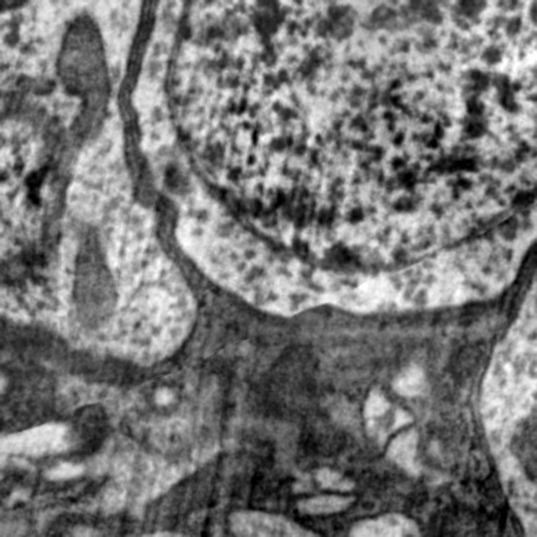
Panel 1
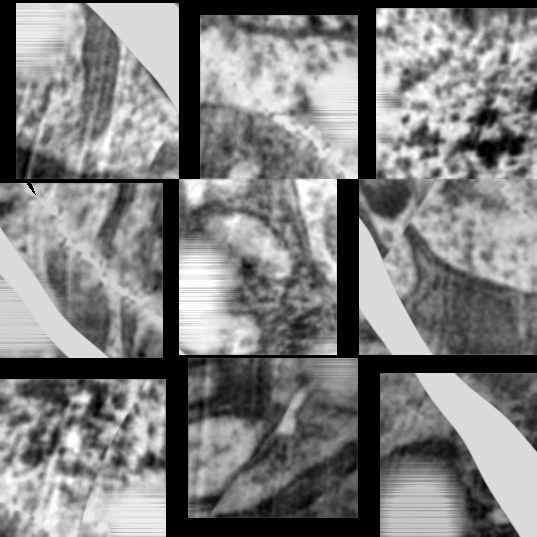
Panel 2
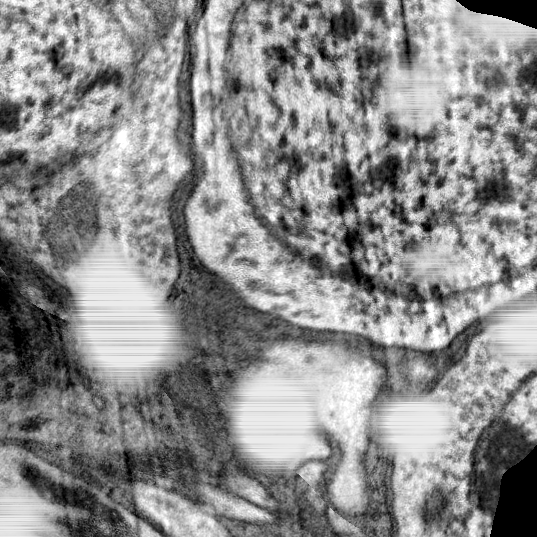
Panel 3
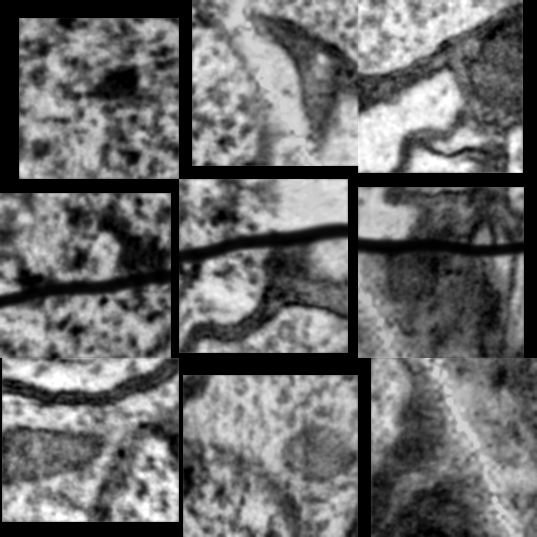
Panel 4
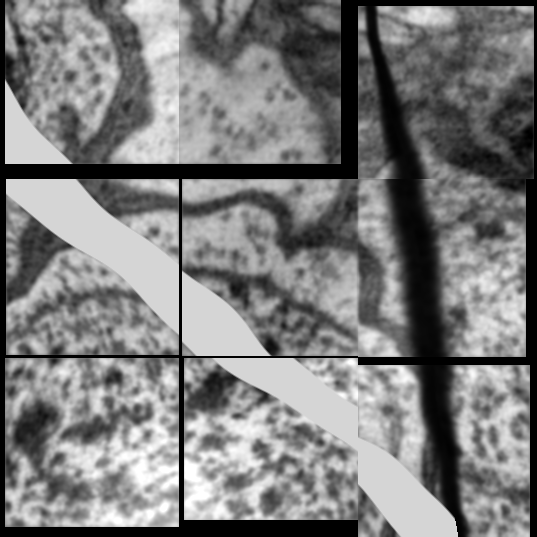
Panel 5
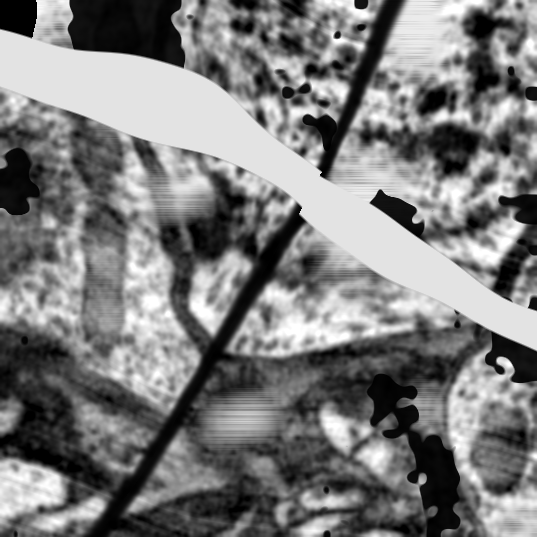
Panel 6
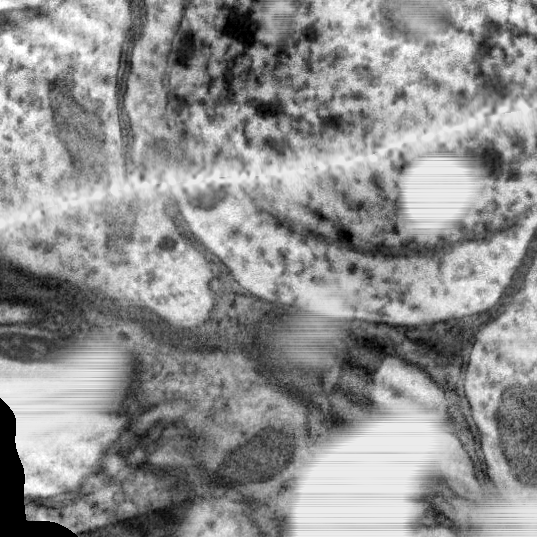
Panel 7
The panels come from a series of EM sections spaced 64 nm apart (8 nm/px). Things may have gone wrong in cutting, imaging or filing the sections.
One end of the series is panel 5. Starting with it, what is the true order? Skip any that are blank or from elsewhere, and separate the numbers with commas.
5, 4, 3, 1, 6, 2, 7

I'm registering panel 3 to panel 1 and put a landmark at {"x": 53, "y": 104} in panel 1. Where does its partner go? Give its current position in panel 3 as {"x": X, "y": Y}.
{"x": 125, "y": 15}

